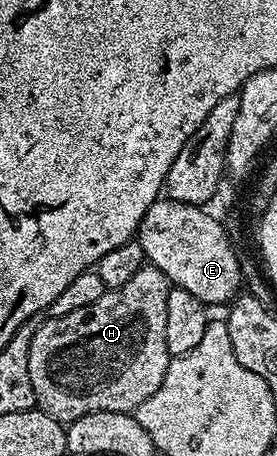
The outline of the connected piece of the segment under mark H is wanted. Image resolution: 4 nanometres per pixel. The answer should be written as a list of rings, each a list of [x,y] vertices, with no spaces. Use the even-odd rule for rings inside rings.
[[[145,264],[137,272],[137,276],[133,276],[126,284],[121,284],[121,288],[104,289],[101,300],[93,300],[93,304],[85,304],[85,308],[77,308],[65,316],[48,317],[43,321],[37,328],[29,348],[29,384],[33,384],[36,407],[61,423],[70,424],[73,420],[77,420],[89,412],[130,414],[141,404],[145,404],[145,400],[149,400],[149,396],[153,396],[153,392],[157,392],[157,388],[161,388],[161,380],[165,380],[167,366],[173,357],[165,344],[165,312],[171,289],[173,289],[171,281],[167,279],[165,272],[161,272],[153,265]]]

